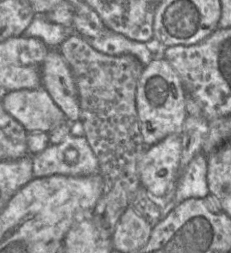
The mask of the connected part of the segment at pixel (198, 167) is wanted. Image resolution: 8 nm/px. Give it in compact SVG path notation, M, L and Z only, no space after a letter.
M199 153L179 173L173 185L173 201L161 206L161 220L171 210L190 198L205 198L210 194L207 184L207 157Z

